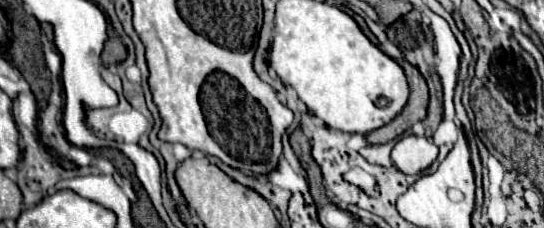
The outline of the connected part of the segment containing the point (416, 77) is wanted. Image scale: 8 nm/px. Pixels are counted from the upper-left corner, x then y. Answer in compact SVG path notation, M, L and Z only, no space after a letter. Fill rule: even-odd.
M401 62L405 74L407 74L407 80L409 80L409 88L411 88L411 96L409 96L409 102L405 104L405 108L399 112L399 116L379 128L379 130L373 130L369 132L365 138L369 144L385 144L389 140L395 140L397 136L405 134L415 122L423 120L425 114L427 114L427 104L429 104L429 90L427 90L427 84L425 84L425 78L421 76L421 72L411 66L409 62Z

